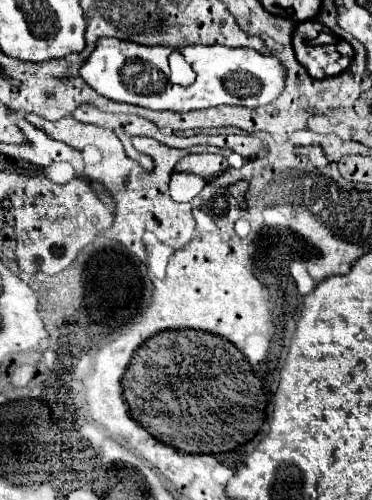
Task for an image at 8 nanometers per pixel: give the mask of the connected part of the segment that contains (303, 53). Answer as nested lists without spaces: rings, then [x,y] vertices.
[[[318,20],[300,22],[296,26],[294,40],[292,40],[298,62],[308,70],[308,74],[312,78],[338,76],[350,68],[352,58],[354,58],[352,46],[348,42],[344,42],[342,38],[336,38],[336,34],[334,34],[332,44],[312,44],[312,40],[318,38],[318,34],[322,34],[322,32],[332,34]]]

